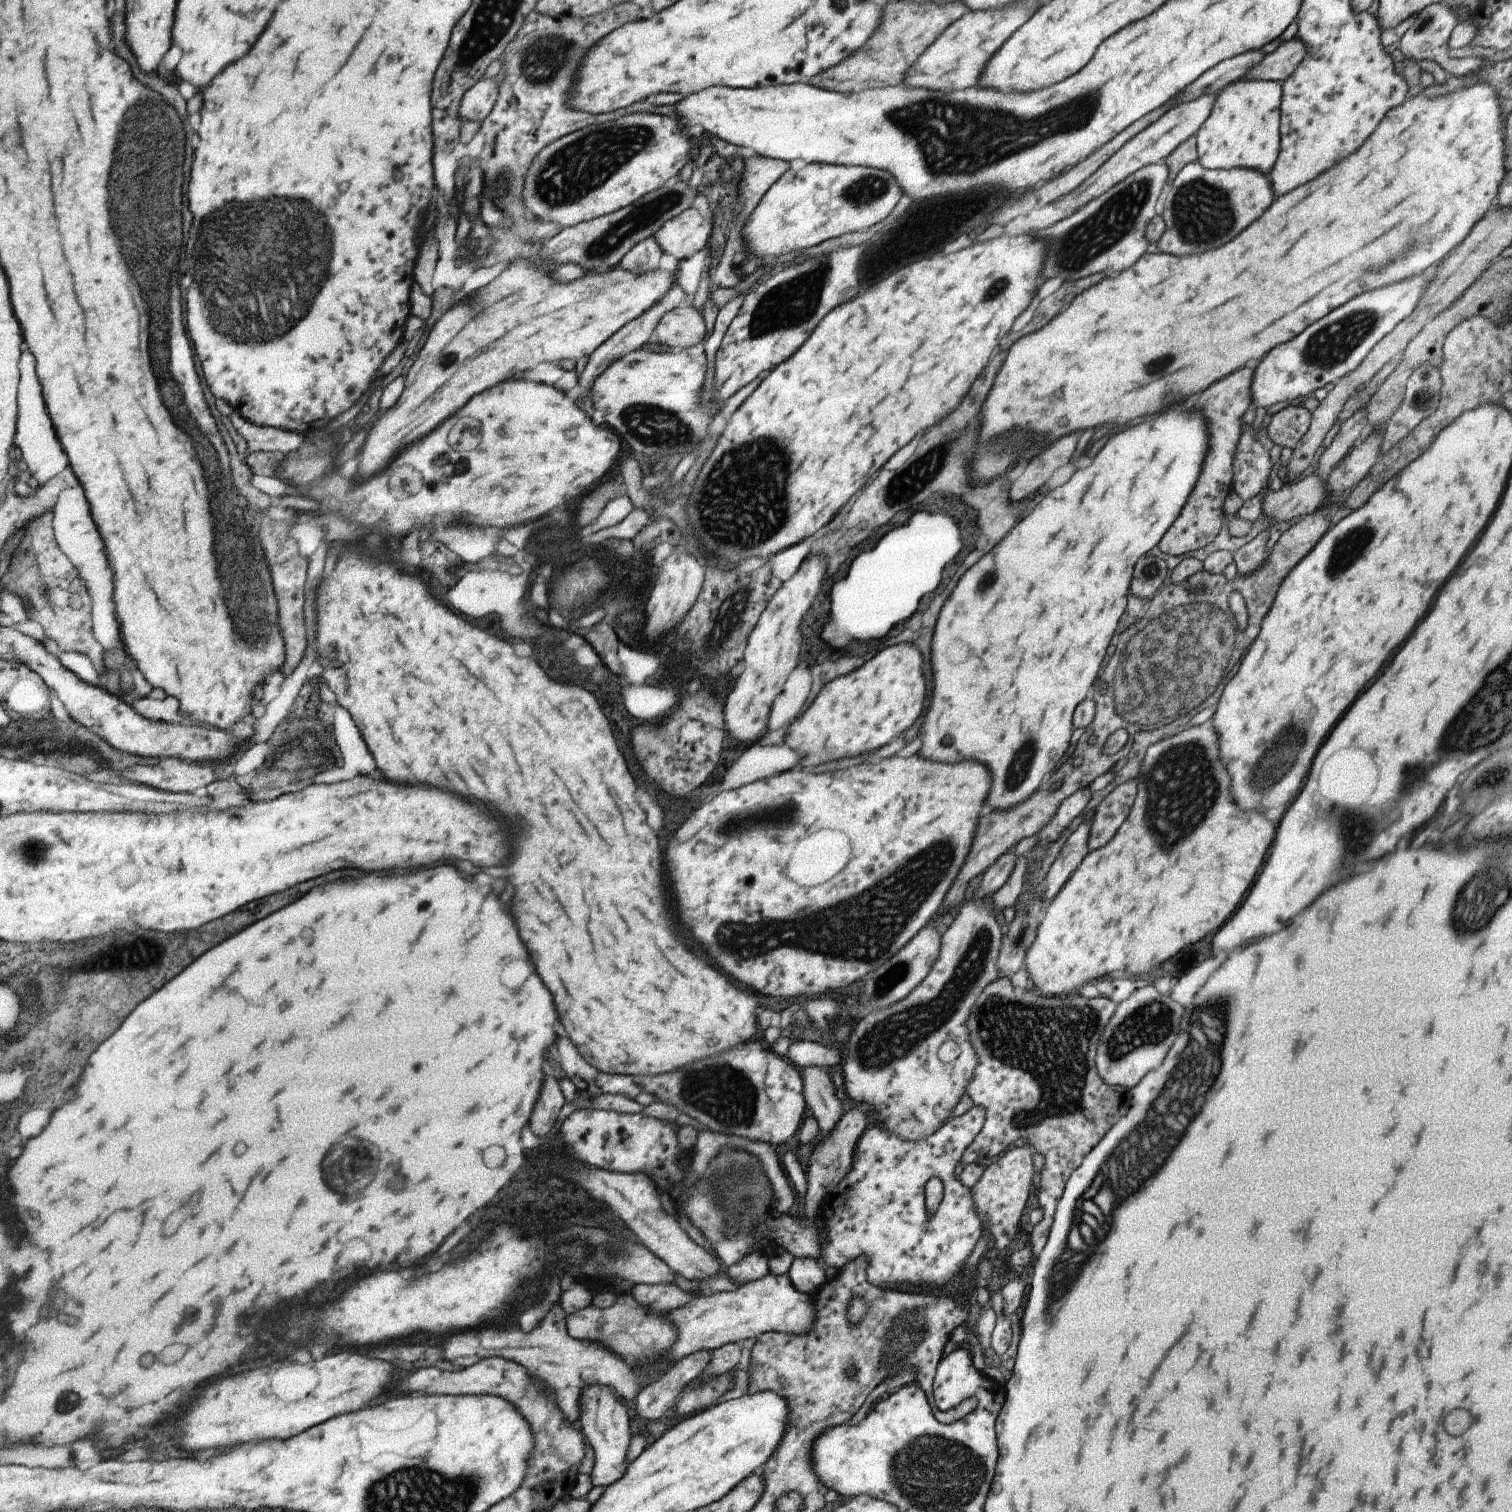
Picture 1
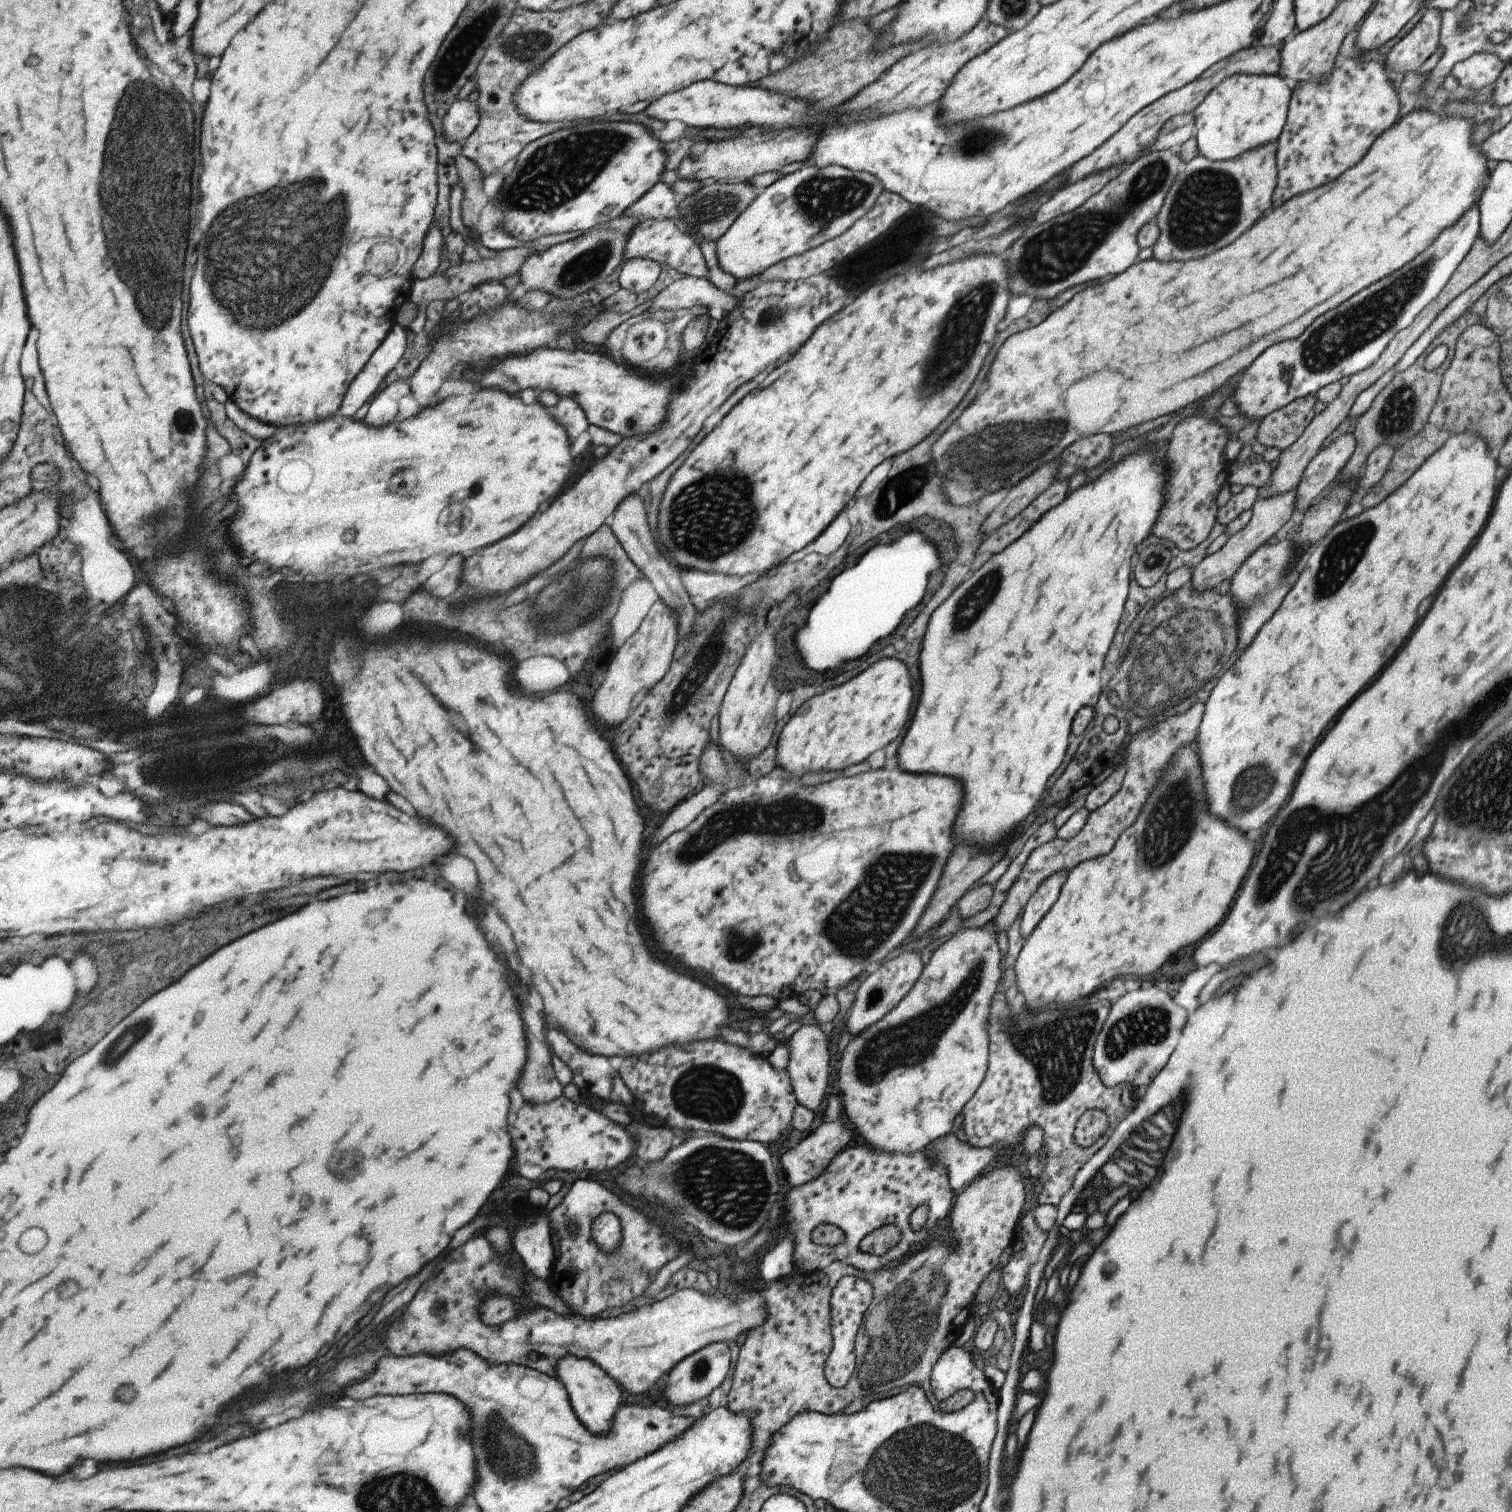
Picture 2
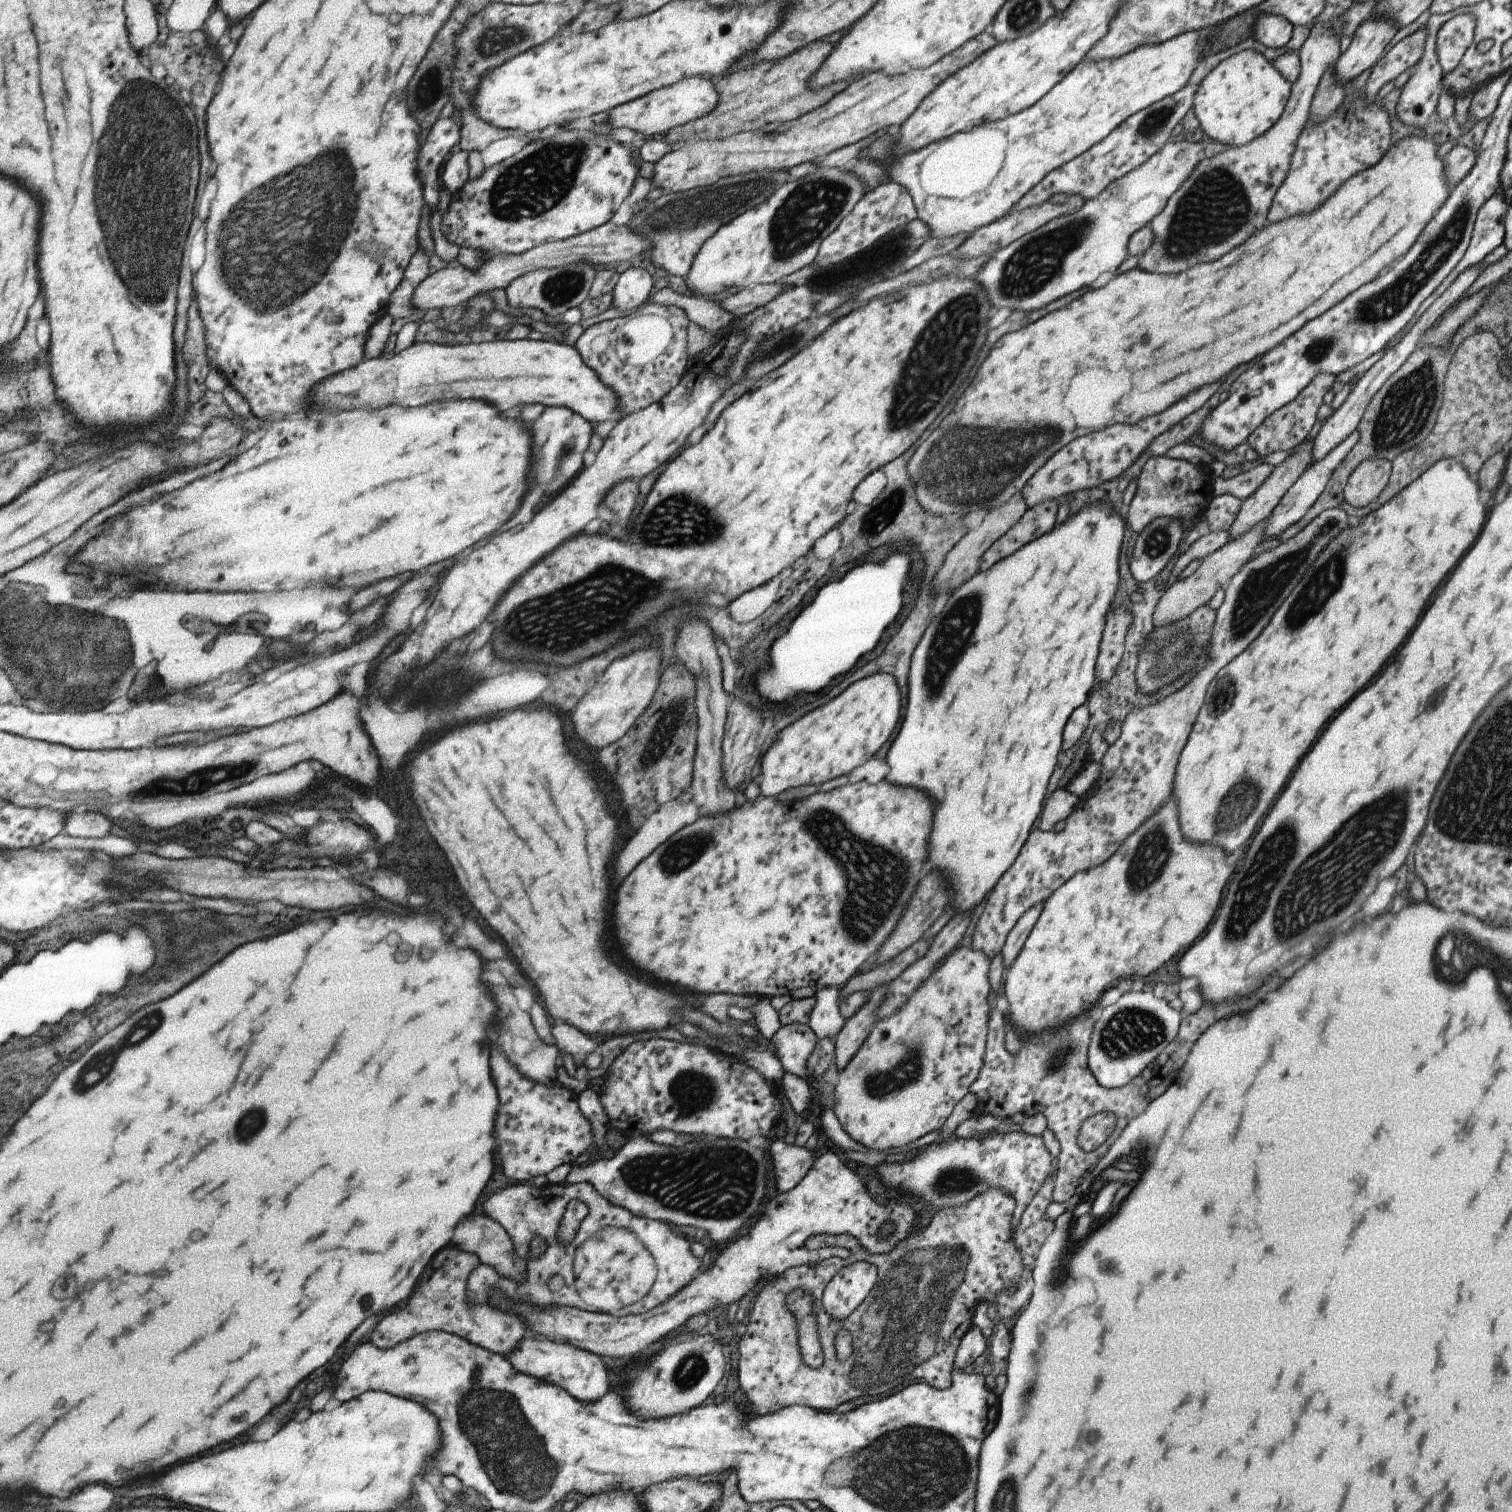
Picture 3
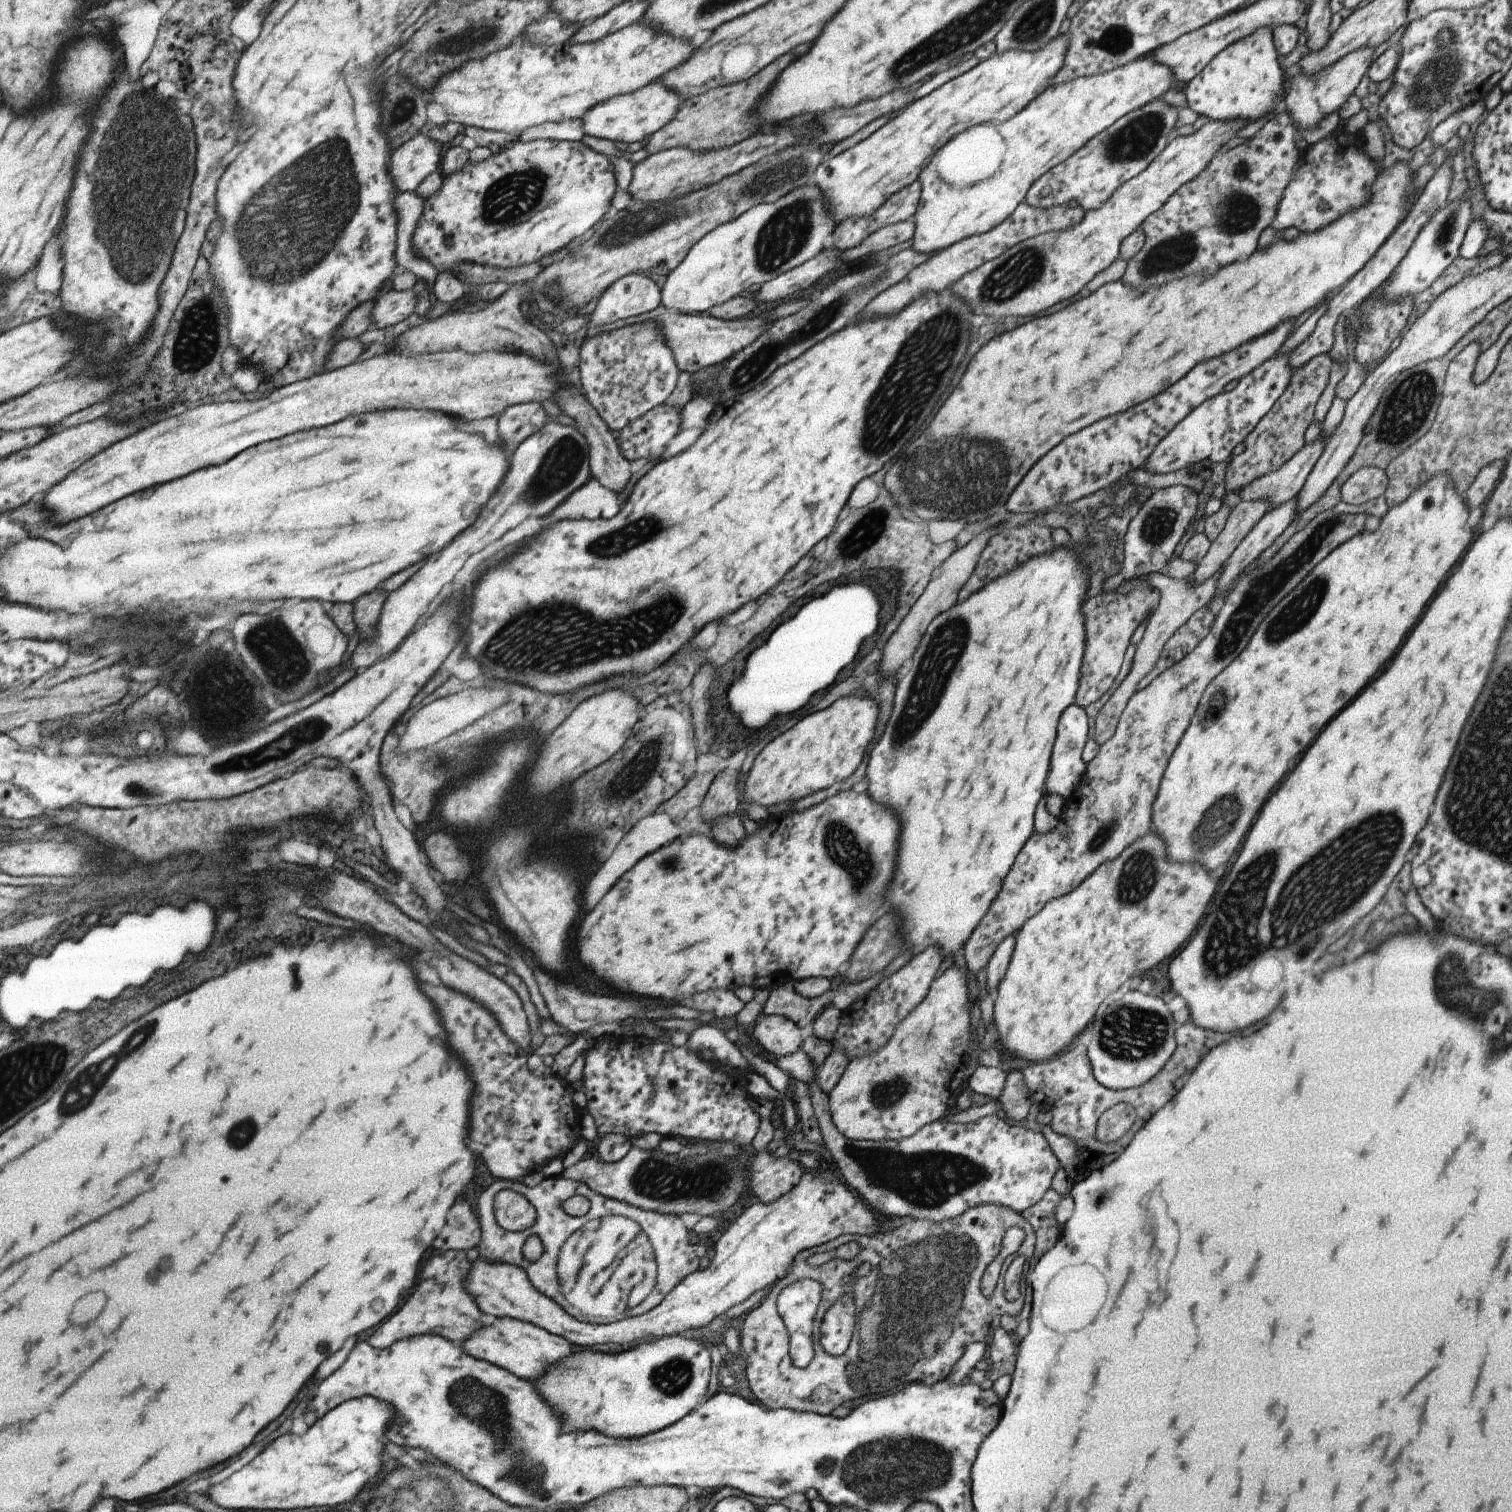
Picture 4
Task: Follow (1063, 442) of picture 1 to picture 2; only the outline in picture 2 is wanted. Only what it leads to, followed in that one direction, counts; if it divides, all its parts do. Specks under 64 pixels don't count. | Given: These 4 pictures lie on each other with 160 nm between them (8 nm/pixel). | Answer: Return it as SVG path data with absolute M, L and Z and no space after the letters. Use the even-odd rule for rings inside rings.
M1056 459L1041 465L1022 478L1016 485L1008 488L1007 495L997 504L991 513L984 518L979 527L980 534L987 538L1008 520L1017 516L1036 496L1039 496L1054 480L1059 463Z

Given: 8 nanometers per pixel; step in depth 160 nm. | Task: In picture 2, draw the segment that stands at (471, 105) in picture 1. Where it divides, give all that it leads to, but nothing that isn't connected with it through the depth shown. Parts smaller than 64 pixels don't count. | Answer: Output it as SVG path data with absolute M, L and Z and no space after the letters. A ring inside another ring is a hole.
M466 99L455 101L446 110L443 118L444 139L448 143L460 144L473 132L478 123L478 112Z

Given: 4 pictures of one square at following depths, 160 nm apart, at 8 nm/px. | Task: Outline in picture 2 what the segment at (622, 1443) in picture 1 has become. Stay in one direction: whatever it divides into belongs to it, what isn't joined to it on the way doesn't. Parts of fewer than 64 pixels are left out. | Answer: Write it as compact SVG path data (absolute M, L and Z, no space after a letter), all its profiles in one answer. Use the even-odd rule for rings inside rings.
M565 1355L563 1358L557 1359L554 1368L554 1376L565 1387L566 1398L580 1423L592 1433L606 1435L611 1419L614 1418L618 1406L621 1405L619 1403L621 1392L617 1383L613 1382L605 1372L601 1372L601 1368L595 1366L595 1363L573 1355Z

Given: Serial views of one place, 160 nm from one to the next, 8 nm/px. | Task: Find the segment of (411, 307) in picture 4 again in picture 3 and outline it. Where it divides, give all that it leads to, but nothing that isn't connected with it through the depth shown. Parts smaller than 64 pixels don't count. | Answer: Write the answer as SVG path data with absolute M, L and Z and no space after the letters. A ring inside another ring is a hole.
M605 222L602 226L590 229L585 233L567 238L533 246L521 254L503 254L486 258L475 270L467 270L460 265L447 265L441 270L431 274L429 278L419 284L415 290L411 304L424 313L430 309L441 309L442 307L454 307L469 301L473 296L486 291L505 289L515 278L532 272L536 269L556 268L571 262L587 262L589 267L597 269L613 264L631 260L637 255L647 254L651 250L653 242L645 236L639 236L629 226L617 226L611 222Z

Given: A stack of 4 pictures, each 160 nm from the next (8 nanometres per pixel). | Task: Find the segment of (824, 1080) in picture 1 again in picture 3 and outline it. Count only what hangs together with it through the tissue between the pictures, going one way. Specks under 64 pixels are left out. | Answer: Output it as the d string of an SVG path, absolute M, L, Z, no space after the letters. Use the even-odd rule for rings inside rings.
M789 1023L781 1025L767 1045L779 1058L783 1071L805 1082L805 1078L809 1076L805 1070L805 1064L816 1042L817 1038L808 1025Z

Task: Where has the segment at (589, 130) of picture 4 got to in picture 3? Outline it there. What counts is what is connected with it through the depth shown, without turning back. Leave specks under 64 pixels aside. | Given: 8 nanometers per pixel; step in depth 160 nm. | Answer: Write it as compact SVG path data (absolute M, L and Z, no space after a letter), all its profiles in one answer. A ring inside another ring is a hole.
M695 76L683 78L671 86L653 90L643 97L611 108L607 116L611 129L629 128L636 133L636 136L650 139L660 137L677 126L689 124L695 118L707 116L717 108L717 104L719 104L719 94L715 90L713 81L706 76Z

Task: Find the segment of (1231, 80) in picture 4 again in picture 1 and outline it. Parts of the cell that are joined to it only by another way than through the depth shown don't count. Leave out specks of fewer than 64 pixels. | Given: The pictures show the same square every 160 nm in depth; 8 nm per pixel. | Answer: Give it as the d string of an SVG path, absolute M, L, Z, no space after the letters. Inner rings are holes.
M1239 79L1223 87L1195 132L1196 161L1206 169L1248 168L1268 174L1278 155L1282 88L1277 81Z

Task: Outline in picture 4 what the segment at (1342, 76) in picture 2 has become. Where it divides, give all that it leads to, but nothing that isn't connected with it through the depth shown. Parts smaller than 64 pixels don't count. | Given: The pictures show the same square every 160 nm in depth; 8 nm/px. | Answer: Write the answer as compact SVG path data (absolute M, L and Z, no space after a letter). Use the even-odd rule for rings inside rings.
M1336 130L1315 144L1305 146L1269 226L1275 230L1293 226L1301 232L1315 232L1321 226L1337 220L1343 212L1363 206L1377 174L1375 162L1363 150L1360 133L1357 135Z

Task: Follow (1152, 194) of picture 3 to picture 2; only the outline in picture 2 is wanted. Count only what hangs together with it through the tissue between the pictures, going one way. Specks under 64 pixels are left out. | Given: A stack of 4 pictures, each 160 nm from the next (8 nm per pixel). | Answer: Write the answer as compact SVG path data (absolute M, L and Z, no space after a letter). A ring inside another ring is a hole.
M1176 150L1149 151L1127 164L1071 212L1025 229L1000 257L1009 272L1007 290L1013 296L1029 294L1049 300L1075 284L1123 272L1137 260L1137 231L1156 218L1181 167Z

